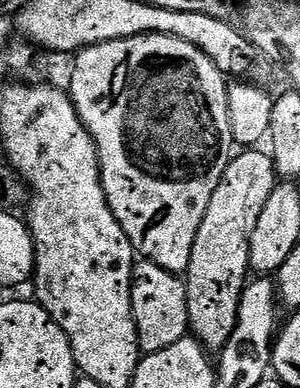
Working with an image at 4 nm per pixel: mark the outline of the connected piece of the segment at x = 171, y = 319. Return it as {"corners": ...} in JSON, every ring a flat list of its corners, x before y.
{"corners":[[144,259,133,266,131,279,131,311,137,328,137,342,142,354,163,351,171,343,179,343,189,332,187,287,178,274]]}

